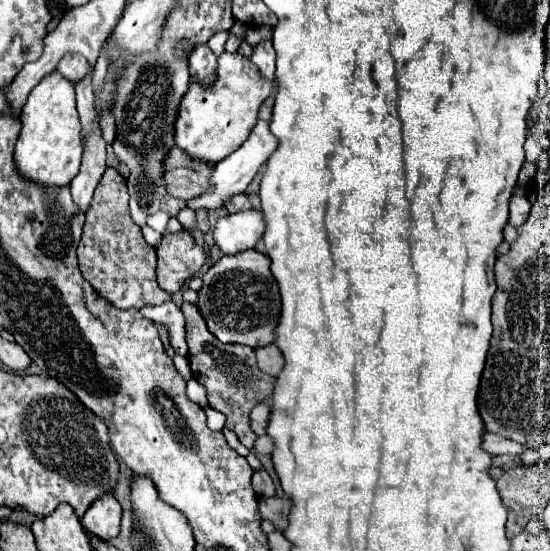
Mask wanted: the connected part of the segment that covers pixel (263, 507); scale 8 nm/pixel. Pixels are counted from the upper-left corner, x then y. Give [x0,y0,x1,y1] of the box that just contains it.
[257,497,291,531]

